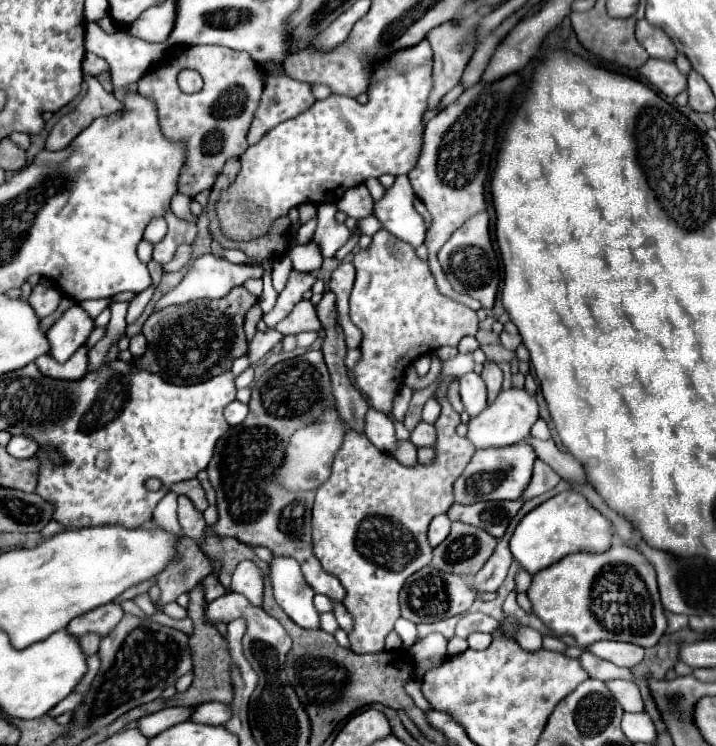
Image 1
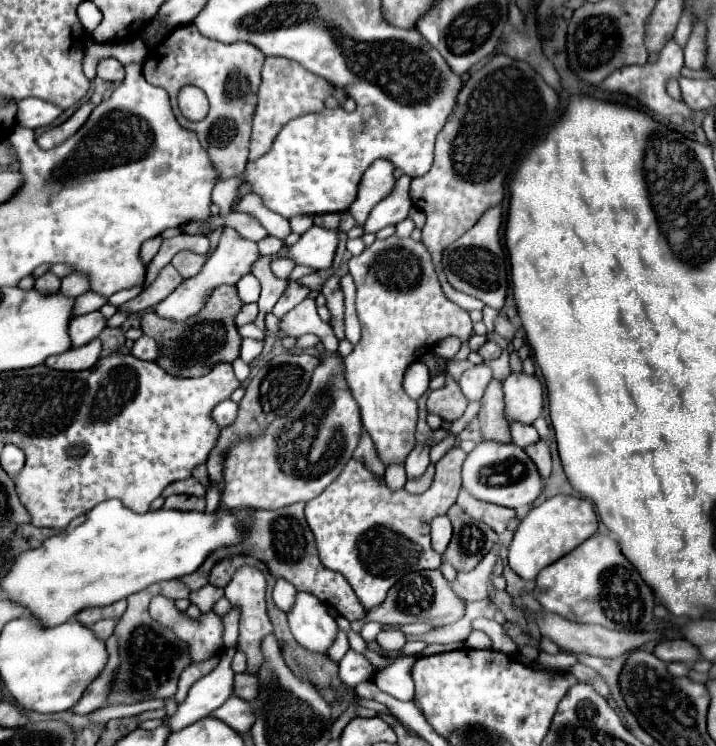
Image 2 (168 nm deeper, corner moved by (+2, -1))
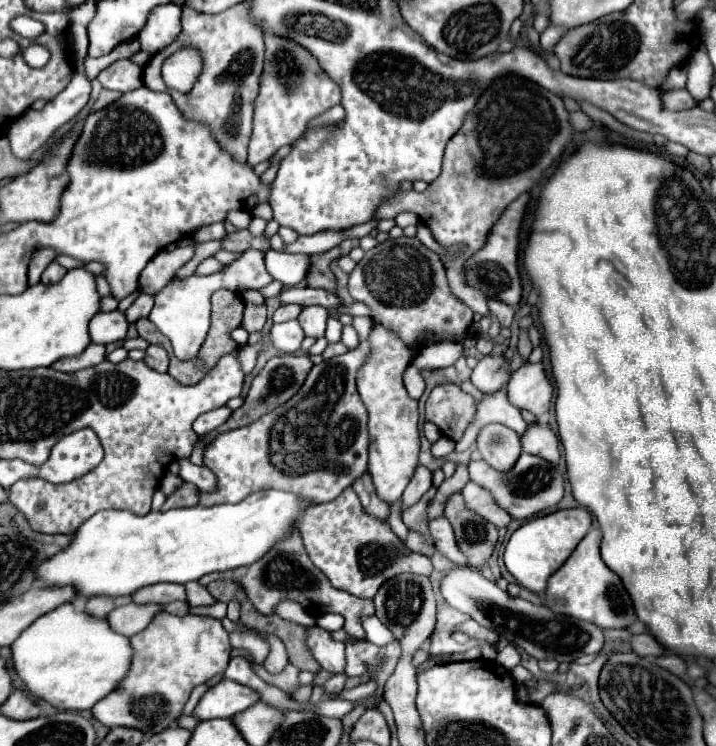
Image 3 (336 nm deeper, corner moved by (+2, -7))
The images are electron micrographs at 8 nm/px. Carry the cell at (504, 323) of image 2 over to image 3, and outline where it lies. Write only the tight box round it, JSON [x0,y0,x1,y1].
[489,300,513,328]

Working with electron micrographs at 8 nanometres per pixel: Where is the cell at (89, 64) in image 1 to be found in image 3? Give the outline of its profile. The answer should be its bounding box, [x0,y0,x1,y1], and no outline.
[97,60,143,92]

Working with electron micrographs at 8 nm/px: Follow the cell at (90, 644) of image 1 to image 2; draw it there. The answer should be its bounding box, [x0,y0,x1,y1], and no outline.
[93,618,119,640]

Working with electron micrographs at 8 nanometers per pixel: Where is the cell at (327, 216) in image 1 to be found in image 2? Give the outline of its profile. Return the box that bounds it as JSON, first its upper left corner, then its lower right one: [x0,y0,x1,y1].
[287,226,337,270]

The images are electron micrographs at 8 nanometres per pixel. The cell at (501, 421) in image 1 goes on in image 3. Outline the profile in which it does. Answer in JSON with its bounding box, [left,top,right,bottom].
[507,364,553,418]

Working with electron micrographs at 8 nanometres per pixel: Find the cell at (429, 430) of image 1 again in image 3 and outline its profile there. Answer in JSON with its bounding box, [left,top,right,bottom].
[403,464,431,510]

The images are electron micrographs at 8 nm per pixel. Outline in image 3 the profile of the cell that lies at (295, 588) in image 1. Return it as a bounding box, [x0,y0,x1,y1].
[305,628,345,674]

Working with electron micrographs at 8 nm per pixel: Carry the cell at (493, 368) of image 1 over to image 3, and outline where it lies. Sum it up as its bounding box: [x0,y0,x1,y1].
[477,424,521,470]

